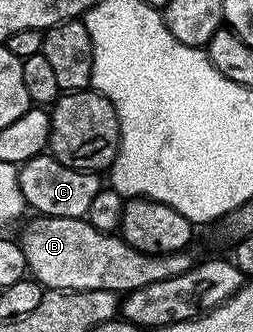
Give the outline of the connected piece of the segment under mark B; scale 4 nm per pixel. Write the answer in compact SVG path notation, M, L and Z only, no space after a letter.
M36 217L18 242L24 248L31 278L49 291L106 289L129 293L166 278L178 277L194 264L187 250L175 251L173 255L148 255L134 249L119 234L95 228L87 218Z

